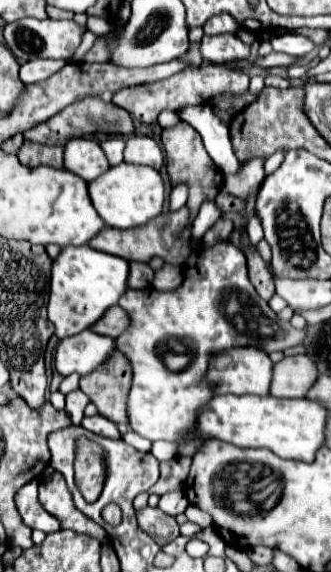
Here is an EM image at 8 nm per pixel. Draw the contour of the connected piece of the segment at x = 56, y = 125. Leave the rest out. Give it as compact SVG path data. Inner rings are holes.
M86 97L66 109L62 109L60 113L56 113L52 119L34 125L32 129L24 131L24 137L28 141L38 141L38 143L46 143L46 145L66 145L70 139L80 137L80 135L92 135L92 133L114 133L114 135L132 135L134 133L134 123L130 119L130 113L116 107L114 103L104 103L98 97Z

